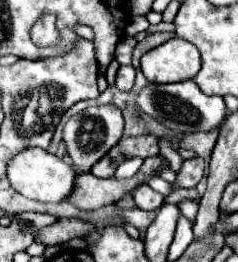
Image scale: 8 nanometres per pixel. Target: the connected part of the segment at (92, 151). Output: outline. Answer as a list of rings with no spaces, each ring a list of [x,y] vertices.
[[[100,105],[100,107],[88,107],[82,113],[74,115],[66,125],[62,133],[62,141],[66,145],[66,153],[72,157],[74,167],[80,173],[88,173],[94,163],[98,163],[122,137],[124,119],[116,105]]]

